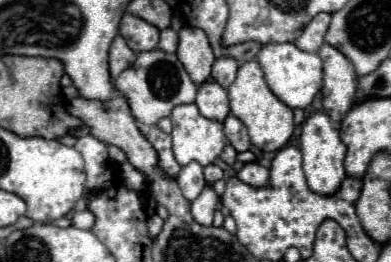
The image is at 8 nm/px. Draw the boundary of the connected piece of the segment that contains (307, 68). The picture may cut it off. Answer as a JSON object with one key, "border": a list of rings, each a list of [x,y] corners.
{"border":[[[265,43],[261,45],[259,57],[255,57],[255,61],[261,65],[269,89],[291,109],[297,109],[297,107],[305,109],[307,105],[311,105],[313,97],[321,89],[323,63],[319,55],[303,51],[295,43]]]}

